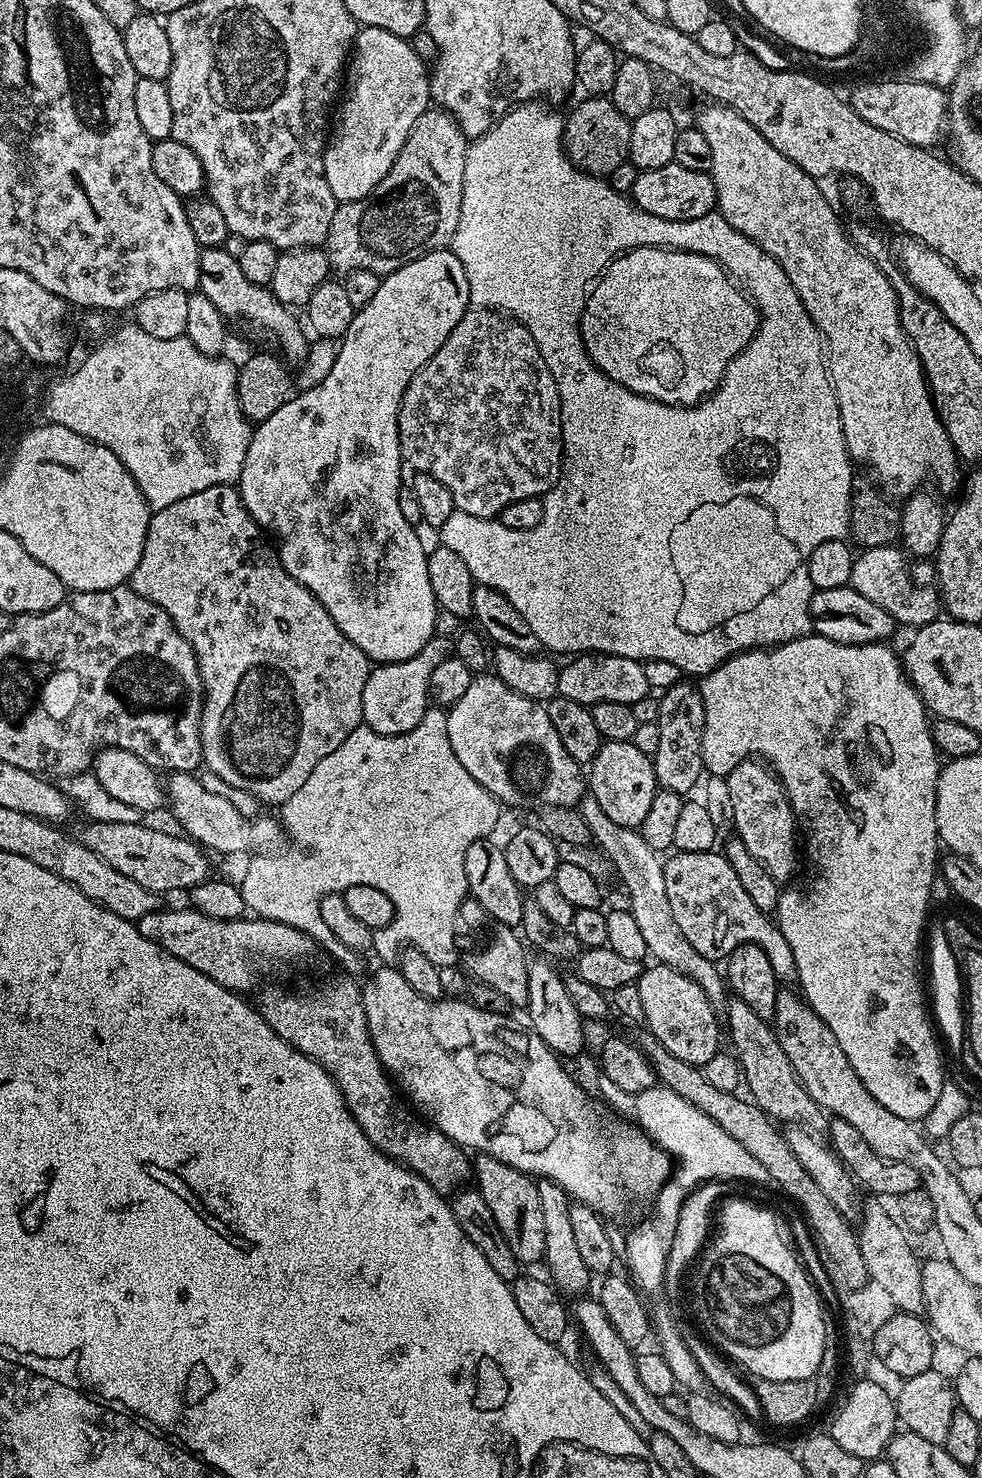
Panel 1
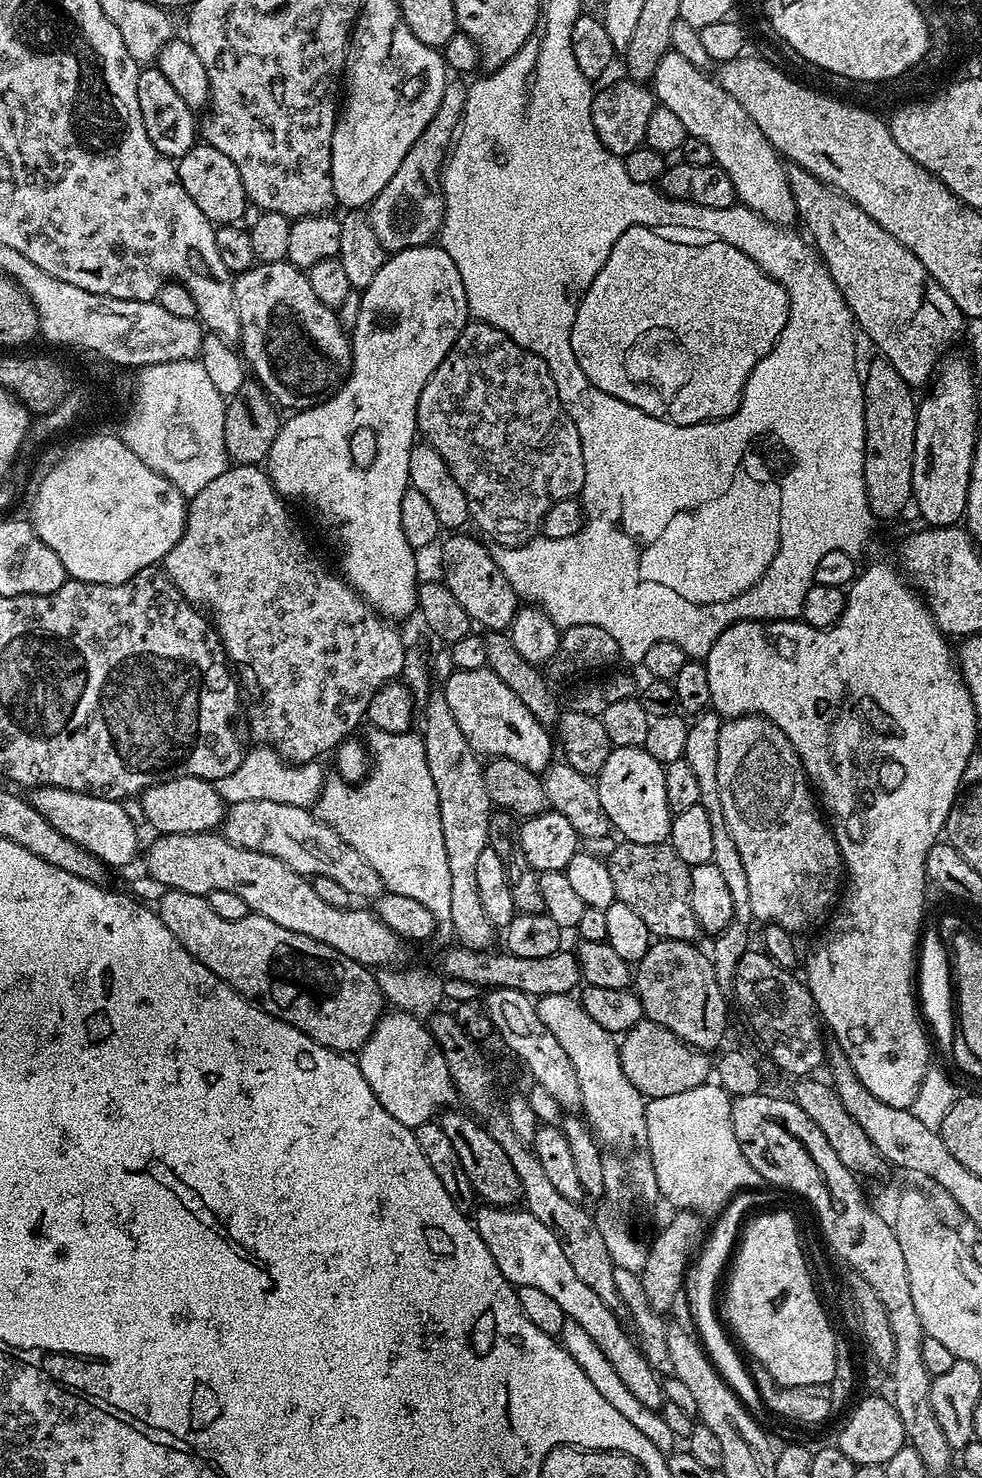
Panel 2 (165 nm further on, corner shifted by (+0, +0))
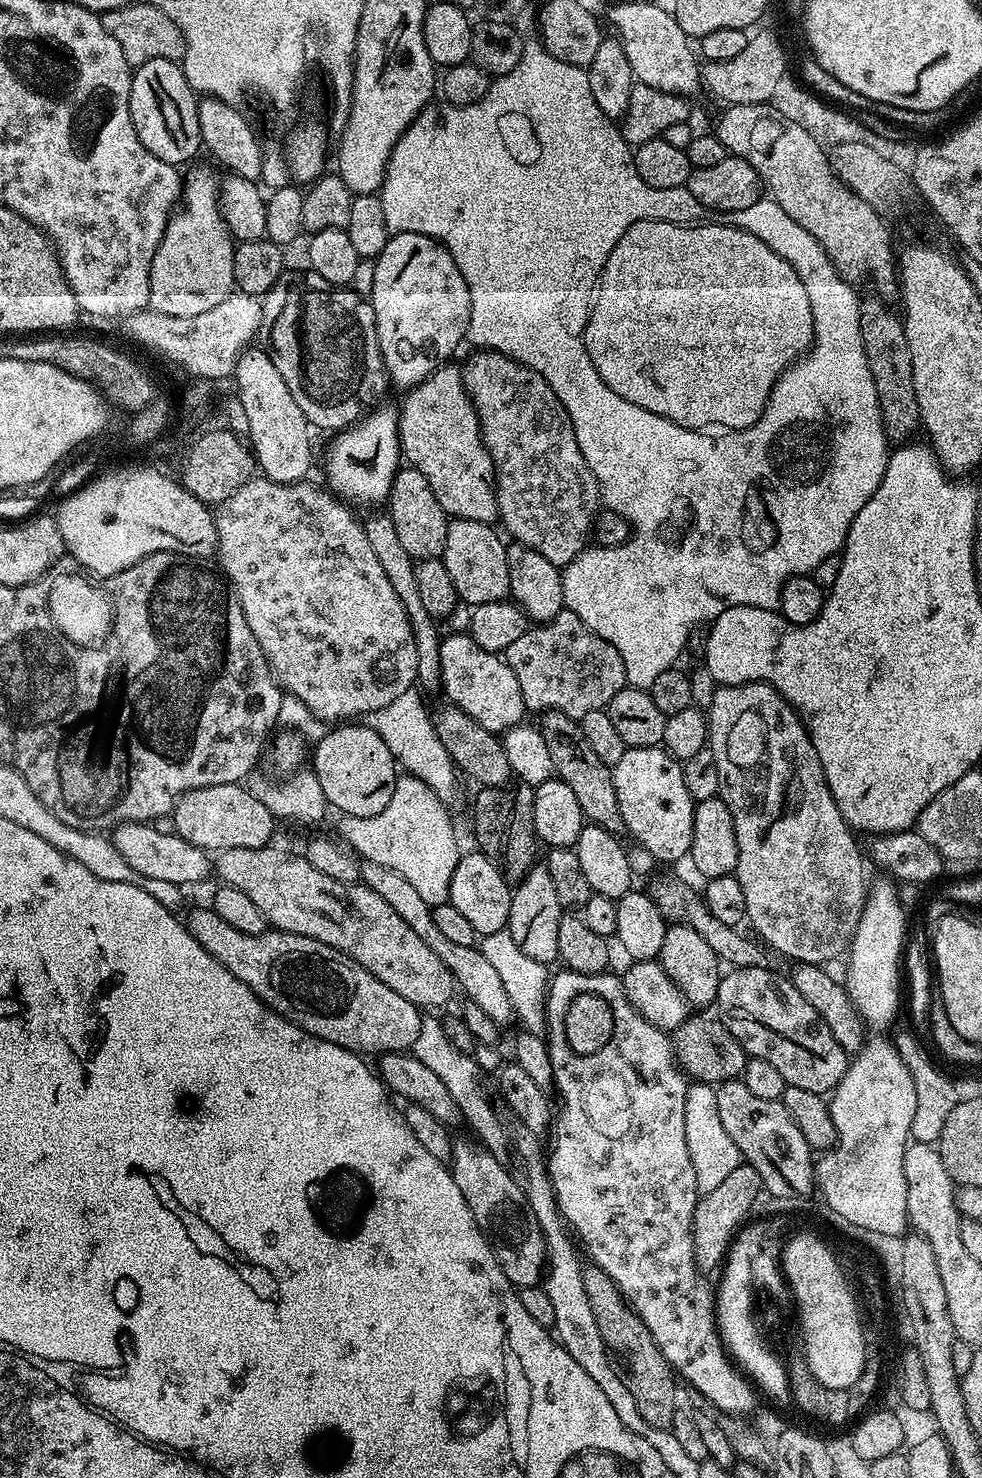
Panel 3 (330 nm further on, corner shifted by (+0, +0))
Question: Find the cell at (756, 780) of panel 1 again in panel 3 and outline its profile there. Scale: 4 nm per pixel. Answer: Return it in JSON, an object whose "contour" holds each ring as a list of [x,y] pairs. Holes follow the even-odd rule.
{"contour":[[[725,684],[723,686],[717,687],[716,693],[714,694],[713,701],[710,703],[706,709],[706,715],[708,717],[708,742],[707,747],[712,749],[714,758],[718,761],[718,778],[720,779],[720,800],[726,802],[726,806],[730,810],[730,814],[734,818],[734,832],[738,838],[738,862],[736,863],[735,876],[738,878],[738,882],[742,886],[742,894],[746,897],[746,920],[750,925],[752,923],[752,928],[757,932],[755,935],[759,937],[761,941],[769,949],[773,948],[776,952],[781,952],[786,959],[792,960],[796,964],[818,964],[821,966],[827,965],[829,962],[827,960],[832,960],[835,956],[843,957],[847,953],[851,943],[852,936],[856,932],[856,927],[858,926],[860,919],[862,918],[862,910],[864,909],[864,902],[868,899],[868,889],[870,887],[870,879],[864,873],[864,860],[866,864],[866,856],[860,853],[860,848],[856,845],[856,840],[858,840],[857,833],[853,832],[852,827],[846,822],[846,818],[842,818],[842,810],[838,810],[838,802],[834,802],[834,794],[830,794],[830,786],[826,782],[826,774],[822,770],[822,762],[818,758],[818,750],[814,750],[814,742],[811,736],[808,735],[807,728],[804,727],[804,721],[800,719],[795,708],[791,707],[787,700],[776,691],[775,688],[770,684]]]}

